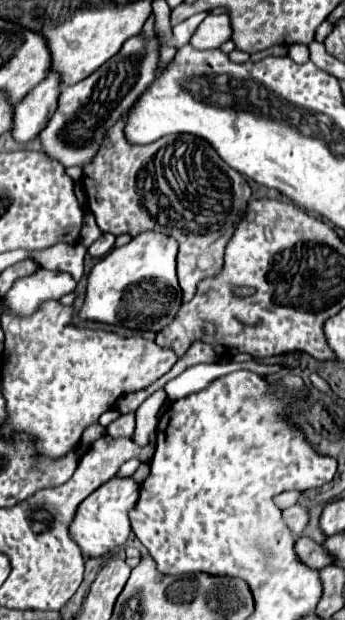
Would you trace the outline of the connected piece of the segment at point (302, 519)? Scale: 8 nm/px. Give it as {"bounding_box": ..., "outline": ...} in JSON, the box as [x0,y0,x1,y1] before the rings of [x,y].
{"bounding_box":[282,505,308,535],"outline":[[[294,505],[294,507],[288,507],[282,511],[282,519],[294,535],[300,535],[308,523],[308,511],[304,507]]]}

